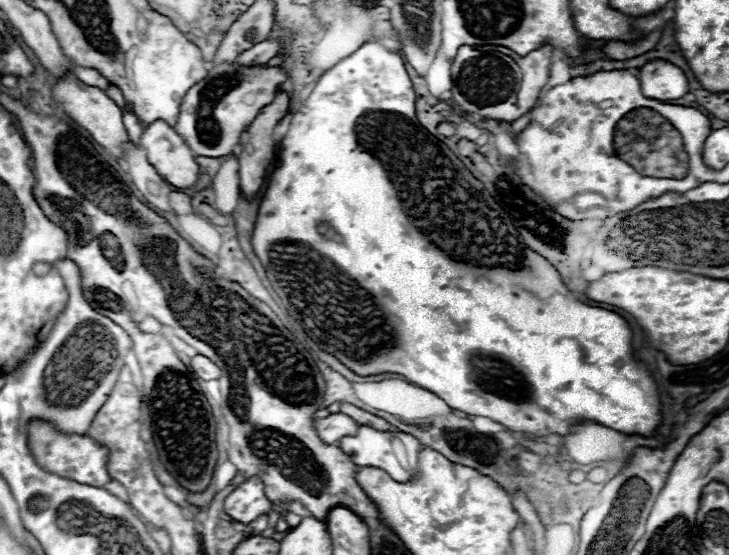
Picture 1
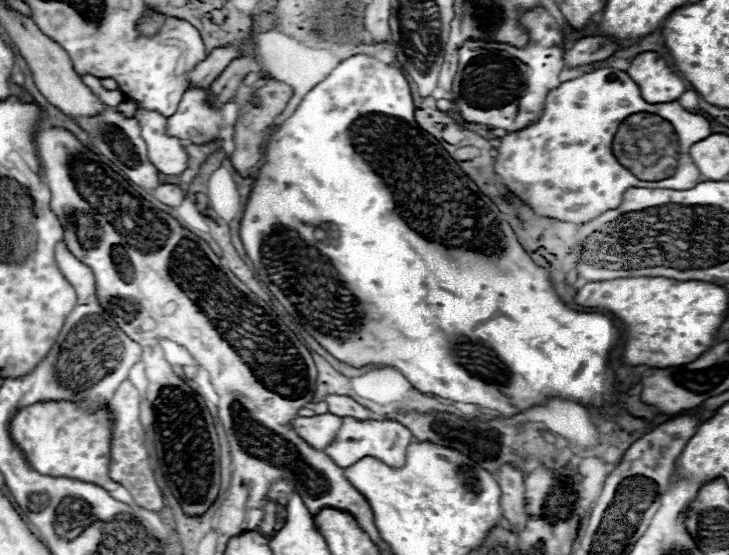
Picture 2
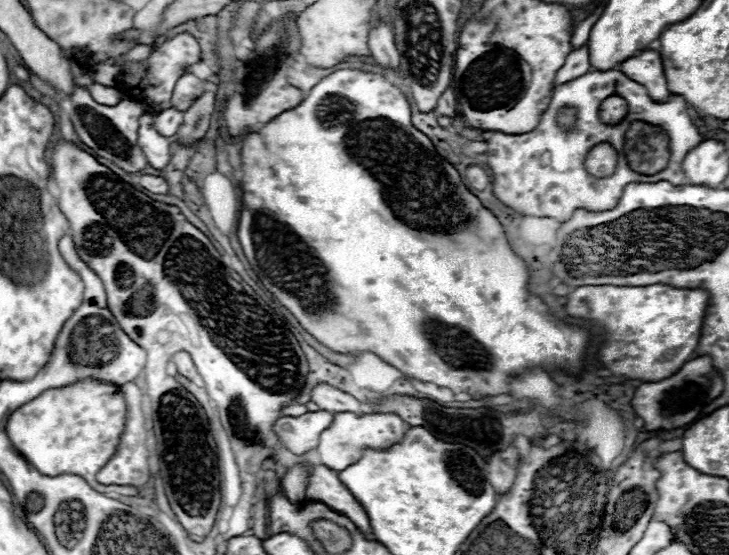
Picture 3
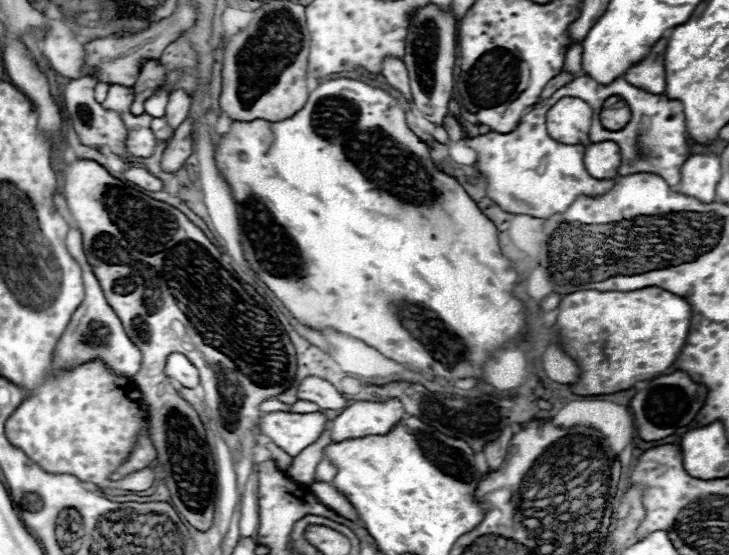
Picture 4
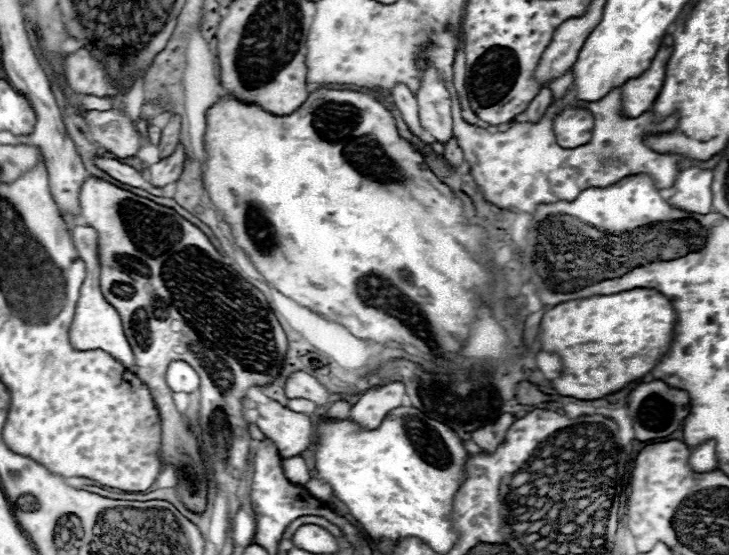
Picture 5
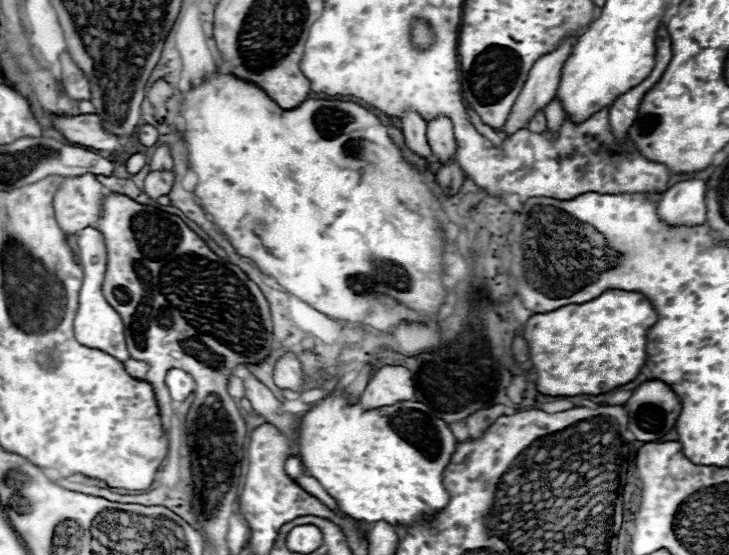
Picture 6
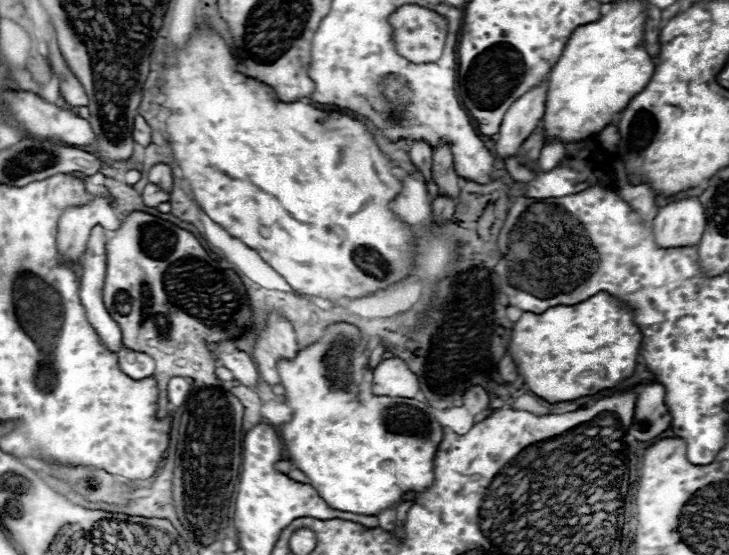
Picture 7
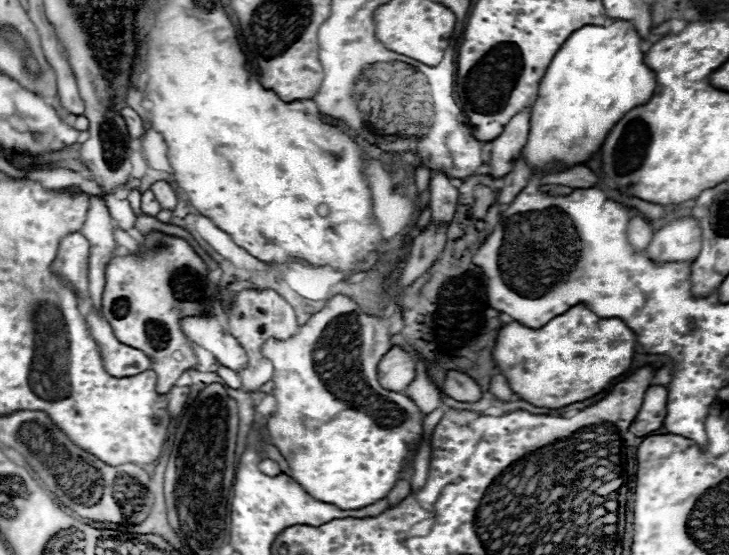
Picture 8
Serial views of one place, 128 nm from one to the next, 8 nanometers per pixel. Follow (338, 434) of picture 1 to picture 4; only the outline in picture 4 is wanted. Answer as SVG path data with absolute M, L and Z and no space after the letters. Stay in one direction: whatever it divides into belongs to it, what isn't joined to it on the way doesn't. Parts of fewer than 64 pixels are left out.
M272 412L262 416L260 430L266 434L278 448L290 456L298 456L306 446L316 442L328 426L328 416L322 412L312 414L290 414L290 412Z

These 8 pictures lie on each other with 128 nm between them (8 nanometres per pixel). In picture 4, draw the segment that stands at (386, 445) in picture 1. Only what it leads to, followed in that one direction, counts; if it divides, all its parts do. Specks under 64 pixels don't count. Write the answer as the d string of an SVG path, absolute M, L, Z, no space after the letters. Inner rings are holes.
M396 398L388 402L356 402L332 420L330 442L388 434L404 416L406 412ZM326 454L322 456L318 468L316 468L316 480L320 482L332 482L332 478L336 476L336 466L326 458Z

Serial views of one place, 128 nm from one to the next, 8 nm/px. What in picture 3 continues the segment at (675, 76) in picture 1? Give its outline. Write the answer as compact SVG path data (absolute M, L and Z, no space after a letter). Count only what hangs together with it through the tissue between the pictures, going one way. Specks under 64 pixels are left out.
M644 50L642 54L624 60L618 66L618 70L624 72L630 80L642 84L652 100L664 102L670 98L670 90L666 84L666 76L664 76L664 68L658 52Z

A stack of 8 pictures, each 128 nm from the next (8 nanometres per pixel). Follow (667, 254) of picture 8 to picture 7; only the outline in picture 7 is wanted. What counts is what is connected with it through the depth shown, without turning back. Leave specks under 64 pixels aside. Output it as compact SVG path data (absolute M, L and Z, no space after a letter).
M696 196L674 200L658 210L652 228L656 244L662 248L698 244L706 228L704 206Z

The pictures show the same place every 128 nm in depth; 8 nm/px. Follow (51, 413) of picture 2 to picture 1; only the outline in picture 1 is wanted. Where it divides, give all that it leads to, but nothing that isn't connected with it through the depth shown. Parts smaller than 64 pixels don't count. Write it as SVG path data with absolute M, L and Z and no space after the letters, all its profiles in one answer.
M34 420L30 426L30 450L36 456L38 464L42 464L46 470L72 478L82 484L92 486L104 486L110 476L106 470L108 464L108 448L96 444L90 436L78 436L78 434L60 434L50 424Z

